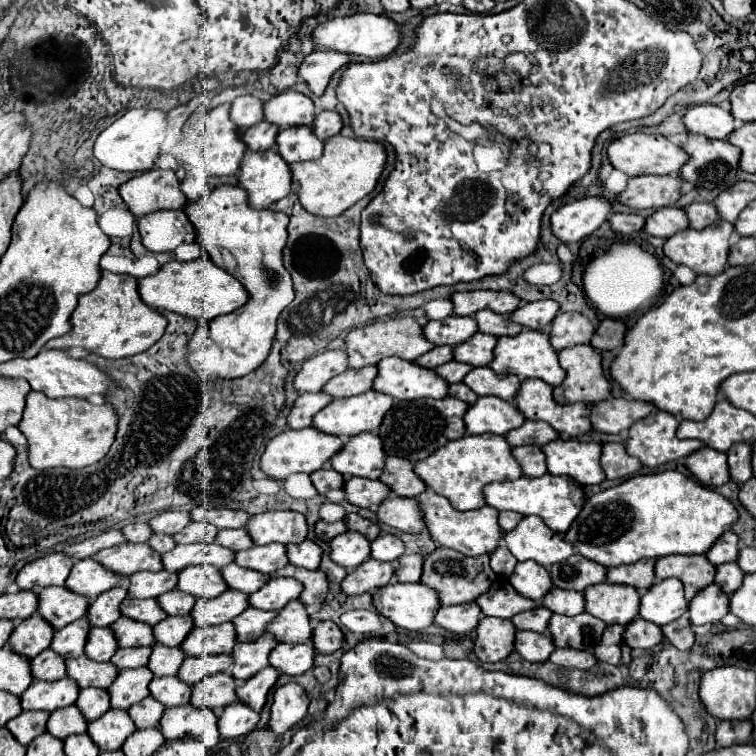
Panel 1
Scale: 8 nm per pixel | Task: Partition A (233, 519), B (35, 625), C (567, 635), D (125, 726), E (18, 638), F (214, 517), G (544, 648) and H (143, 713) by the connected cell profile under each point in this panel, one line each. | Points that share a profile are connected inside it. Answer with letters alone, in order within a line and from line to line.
A F
B E
C
D
G
H

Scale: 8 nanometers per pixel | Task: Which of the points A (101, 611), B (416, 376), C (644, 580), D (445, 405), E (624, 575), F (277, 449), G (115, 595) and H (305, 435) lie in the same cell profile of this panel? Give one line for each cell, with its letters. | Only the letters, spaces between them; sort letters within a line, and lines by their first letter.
A G
B
C E
D
F H

